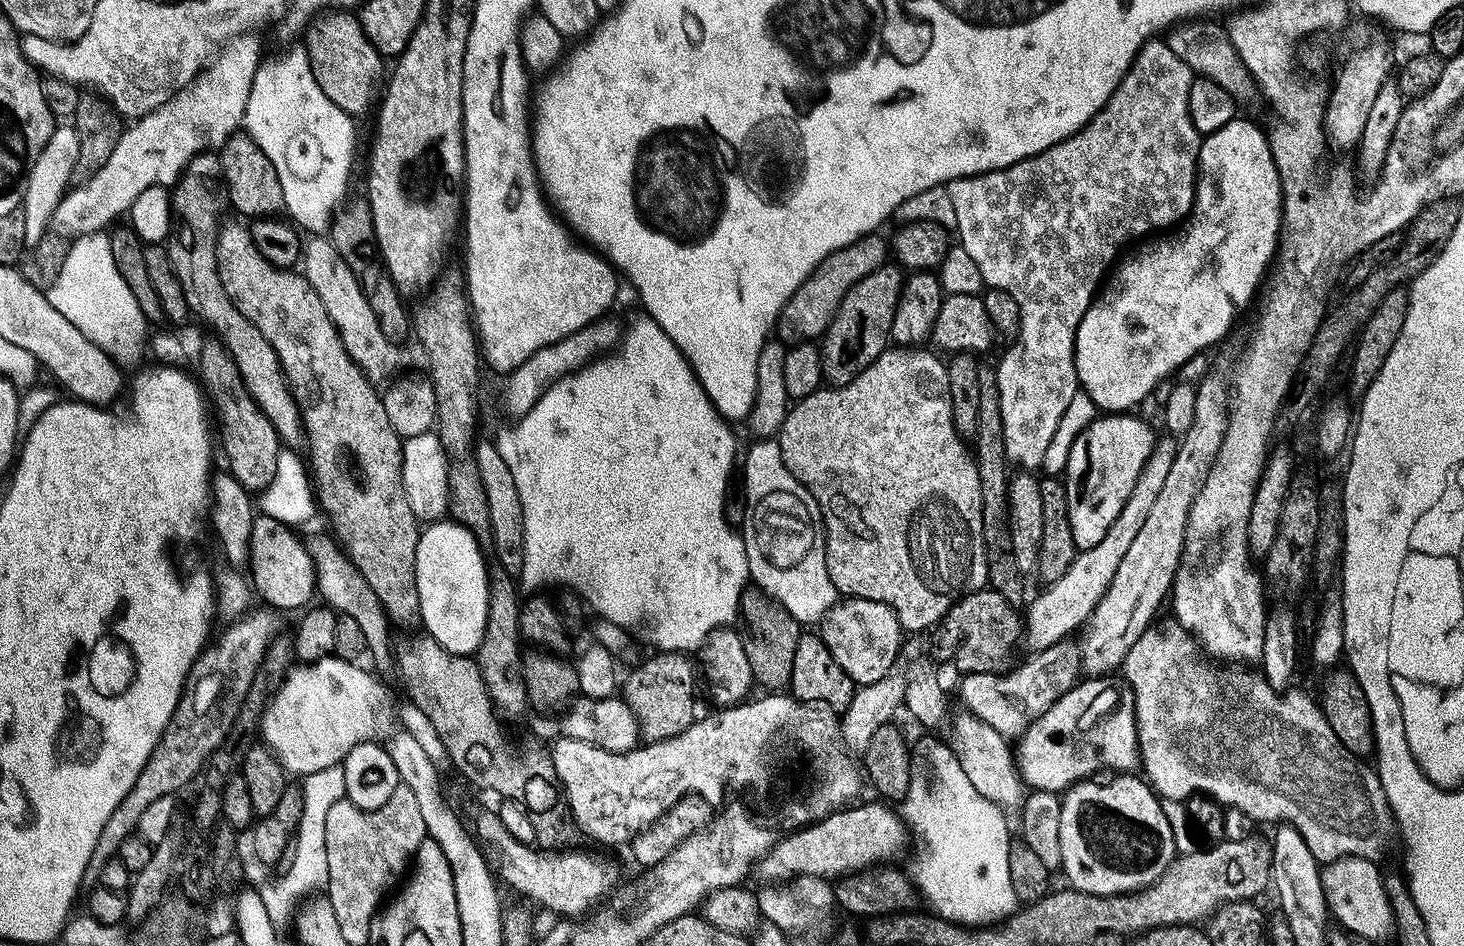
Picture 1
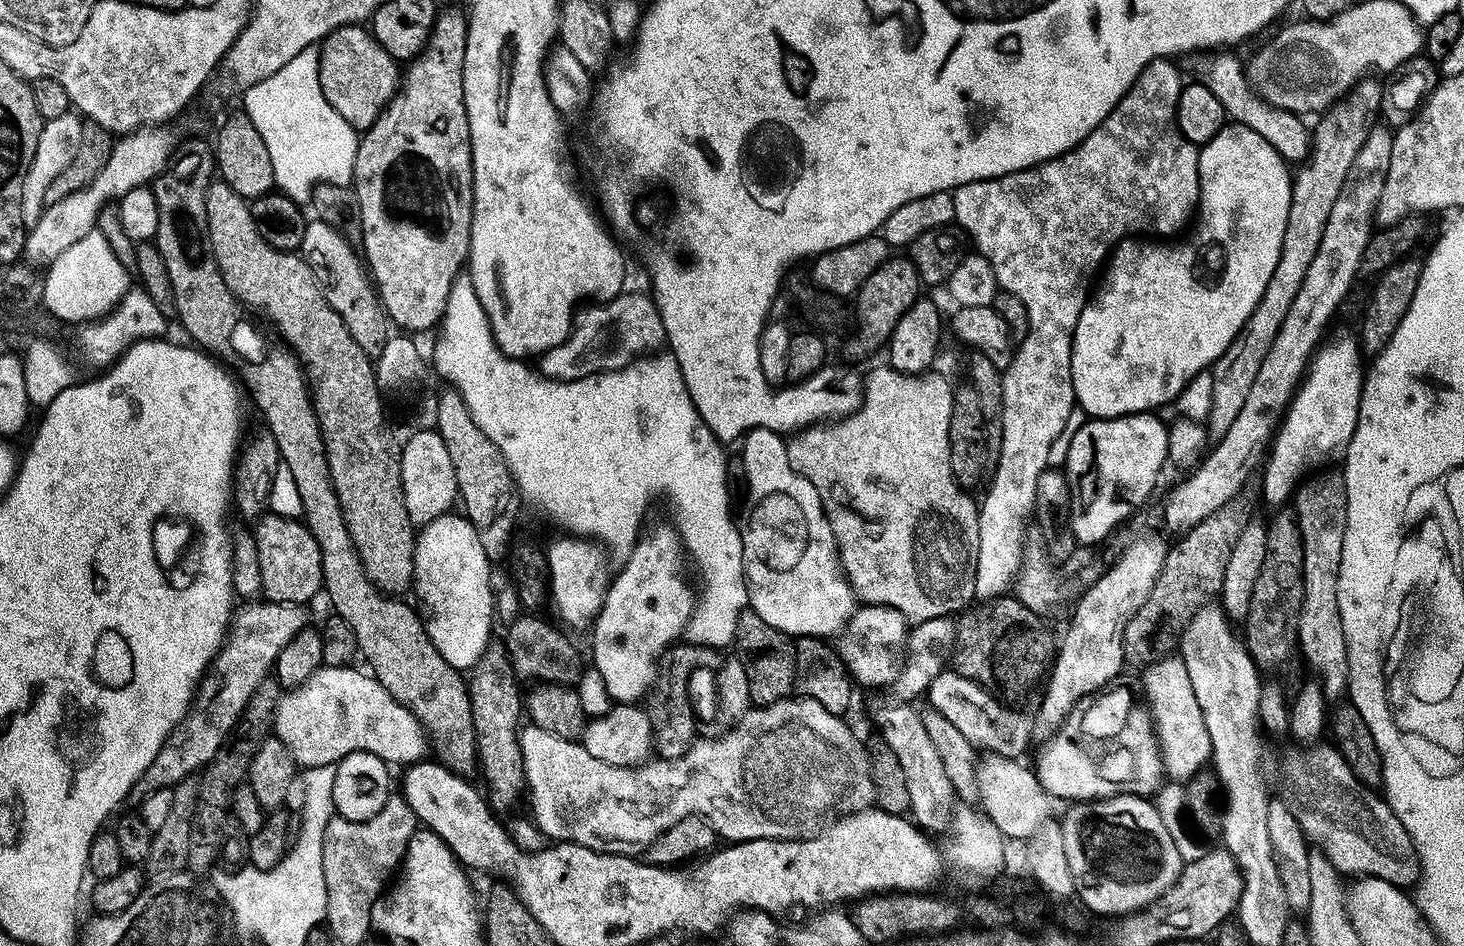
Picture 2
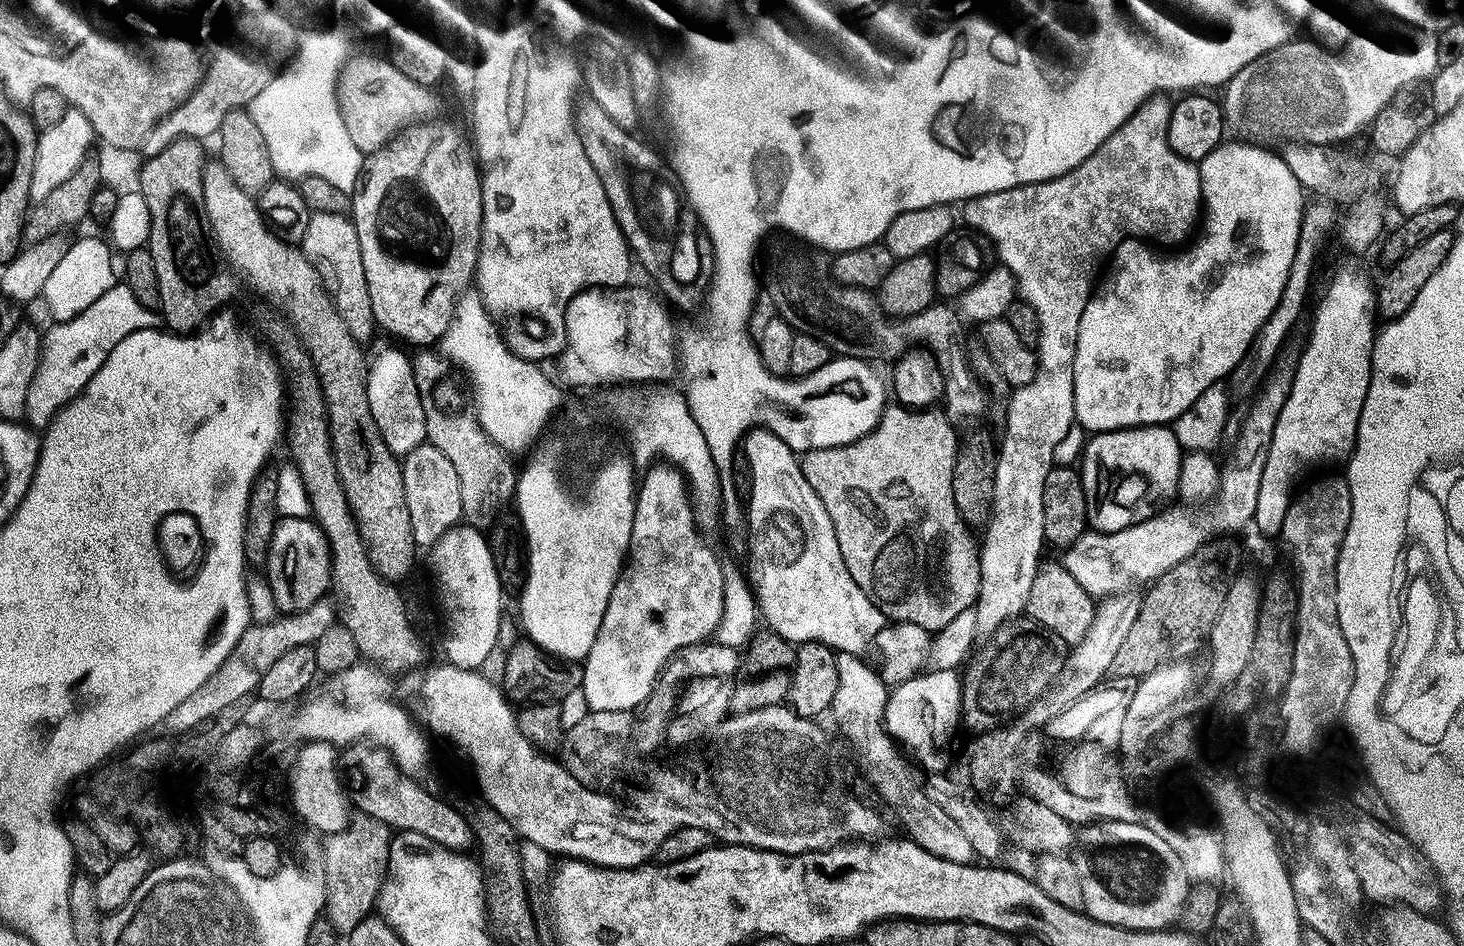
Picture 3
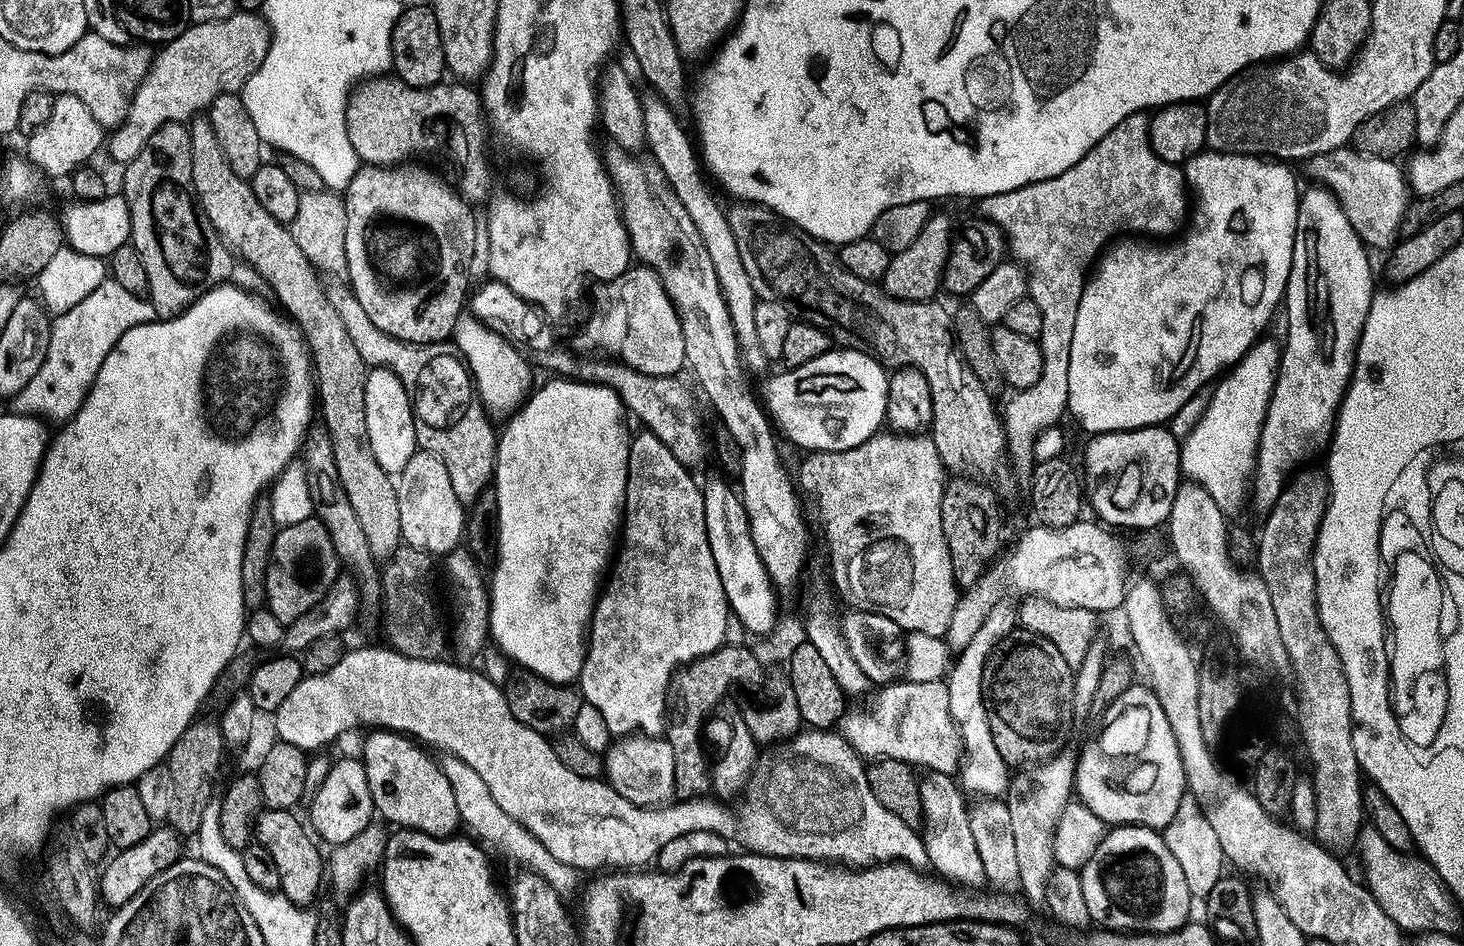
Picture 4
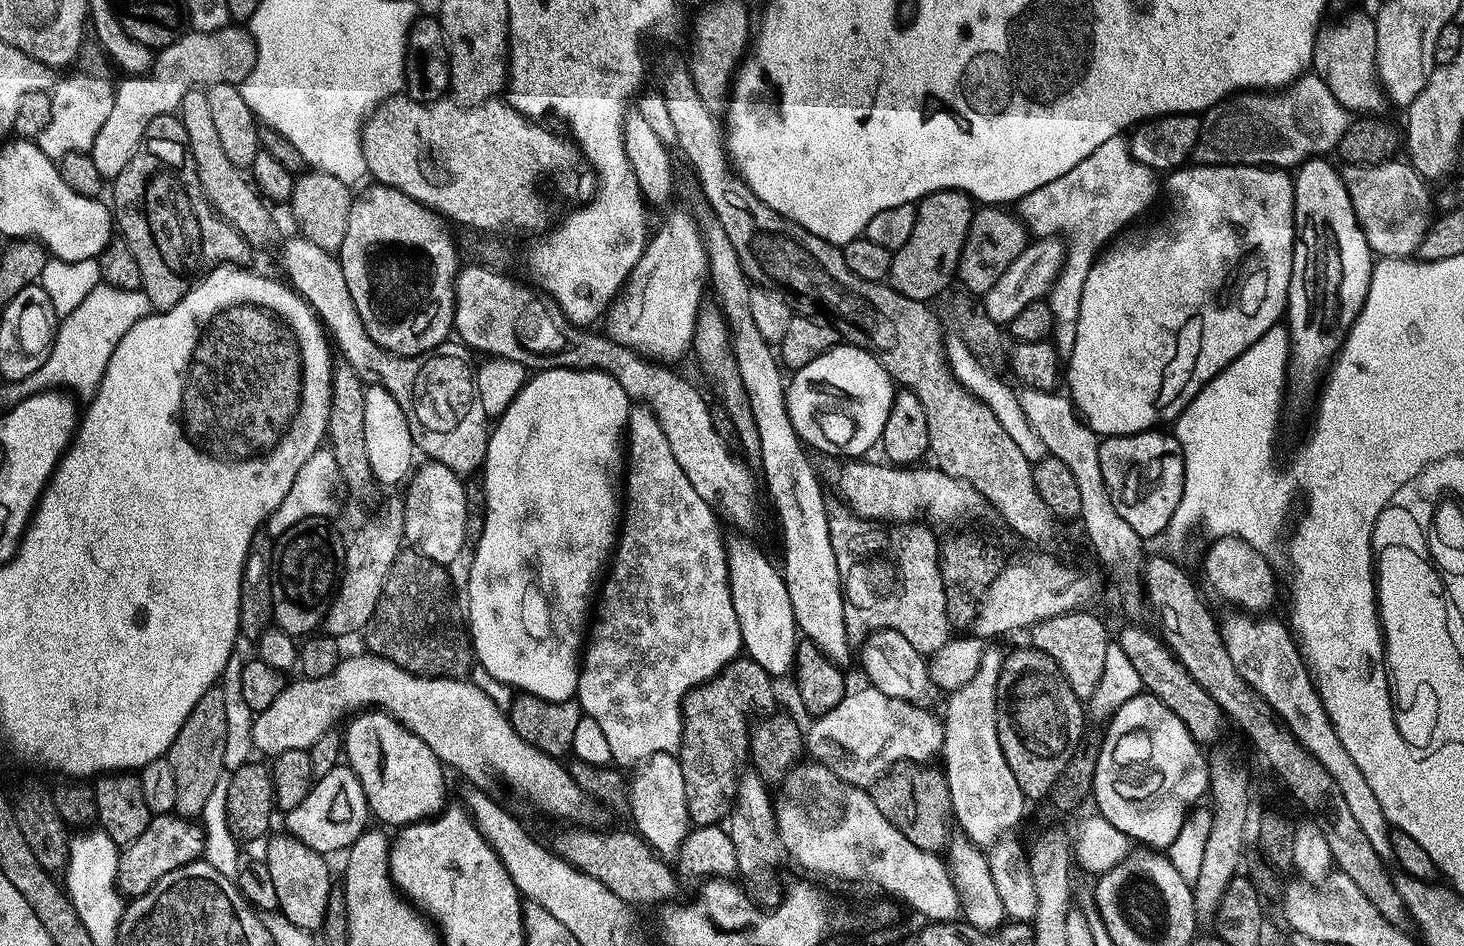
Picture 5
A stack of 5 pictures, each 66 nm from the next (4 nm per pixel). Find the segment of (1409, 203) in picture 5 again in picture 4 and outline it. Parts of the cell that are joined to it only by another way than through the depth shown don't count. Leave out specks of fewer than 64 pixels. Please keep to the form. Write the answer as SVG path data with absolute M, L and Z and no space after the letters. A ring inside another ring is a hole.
M1347 145L1338 148L1338 150L1328 151L1328 153L1312 155L1301 163L1300 168L1306 177L1312 179L1309 181L1325 187L1335 194L1336 201L1342 206L1347 221L1354 226L1354 230L1369 249L1384 248L1383 250L1388 250L1397 243L1400 236L1400 223L1410 203L1408 181L1401 165L1400 168L1398 165L1400 164L1395 159L1368 155L1368 153L1362 153L1351 145Z

